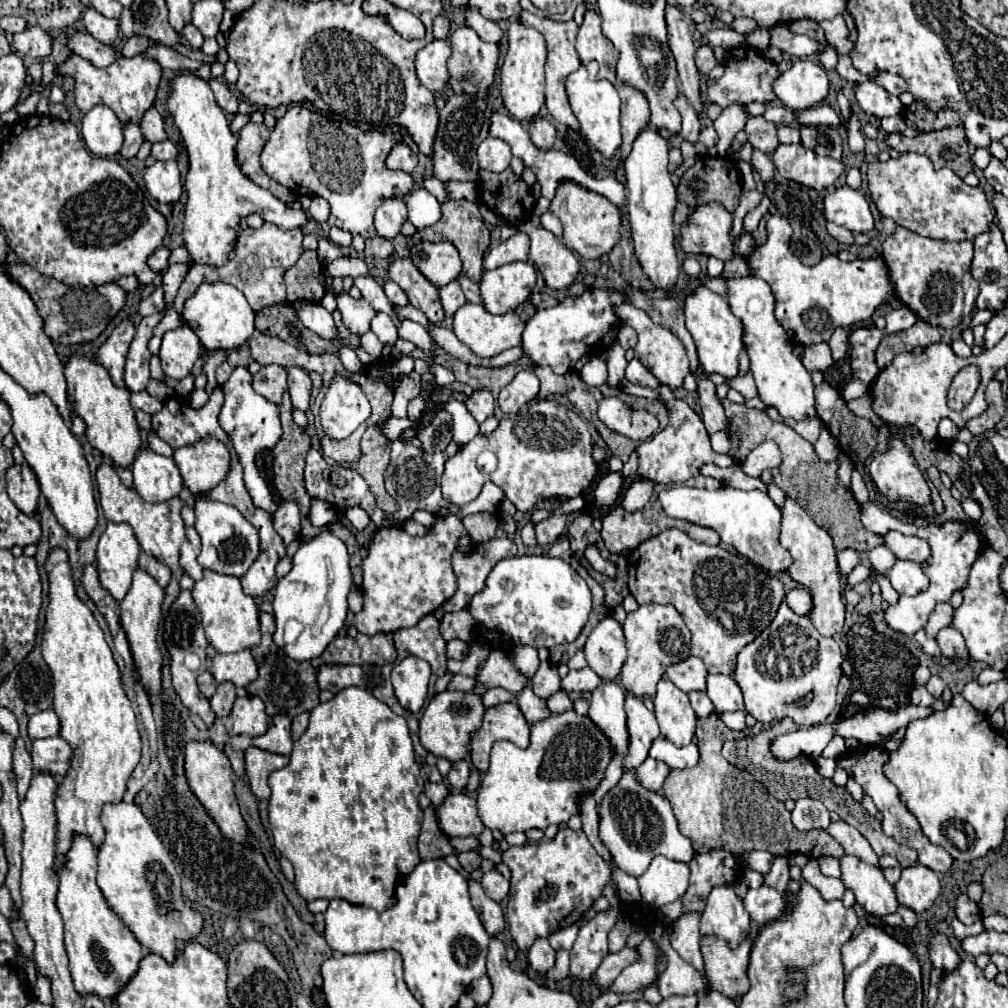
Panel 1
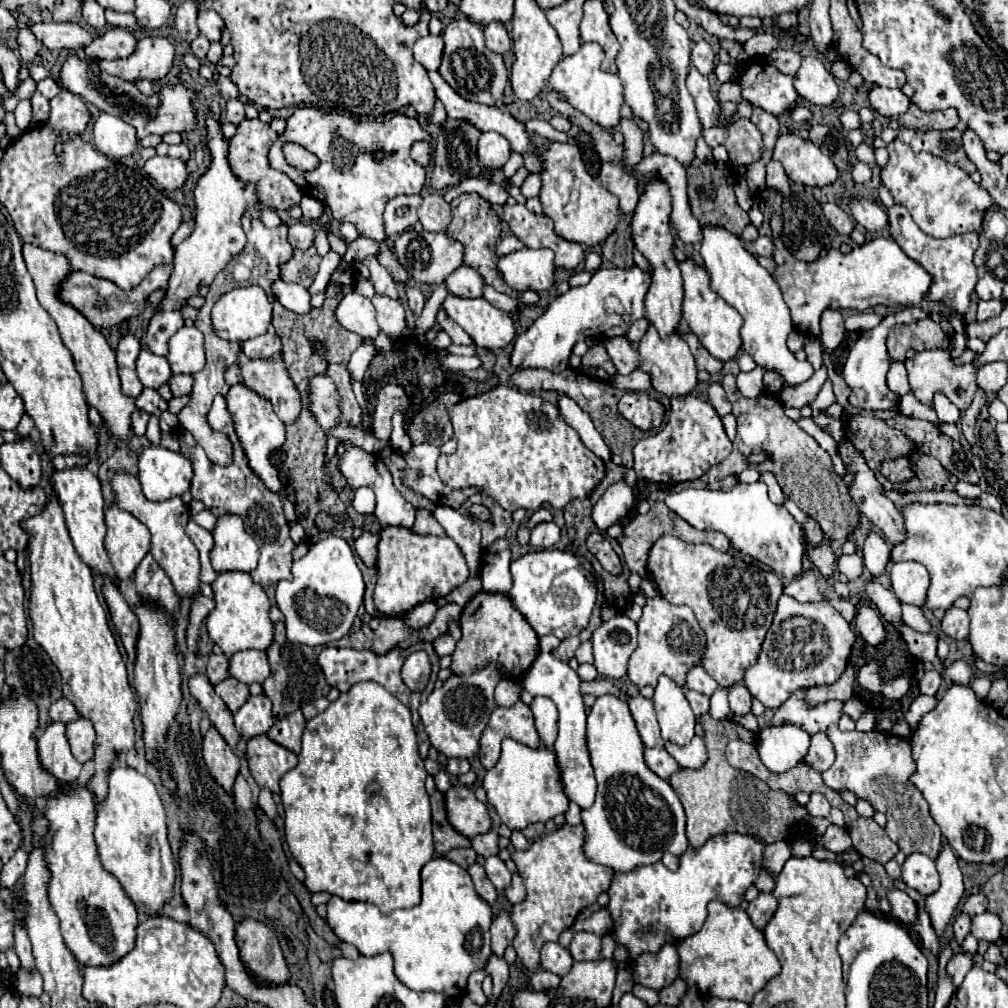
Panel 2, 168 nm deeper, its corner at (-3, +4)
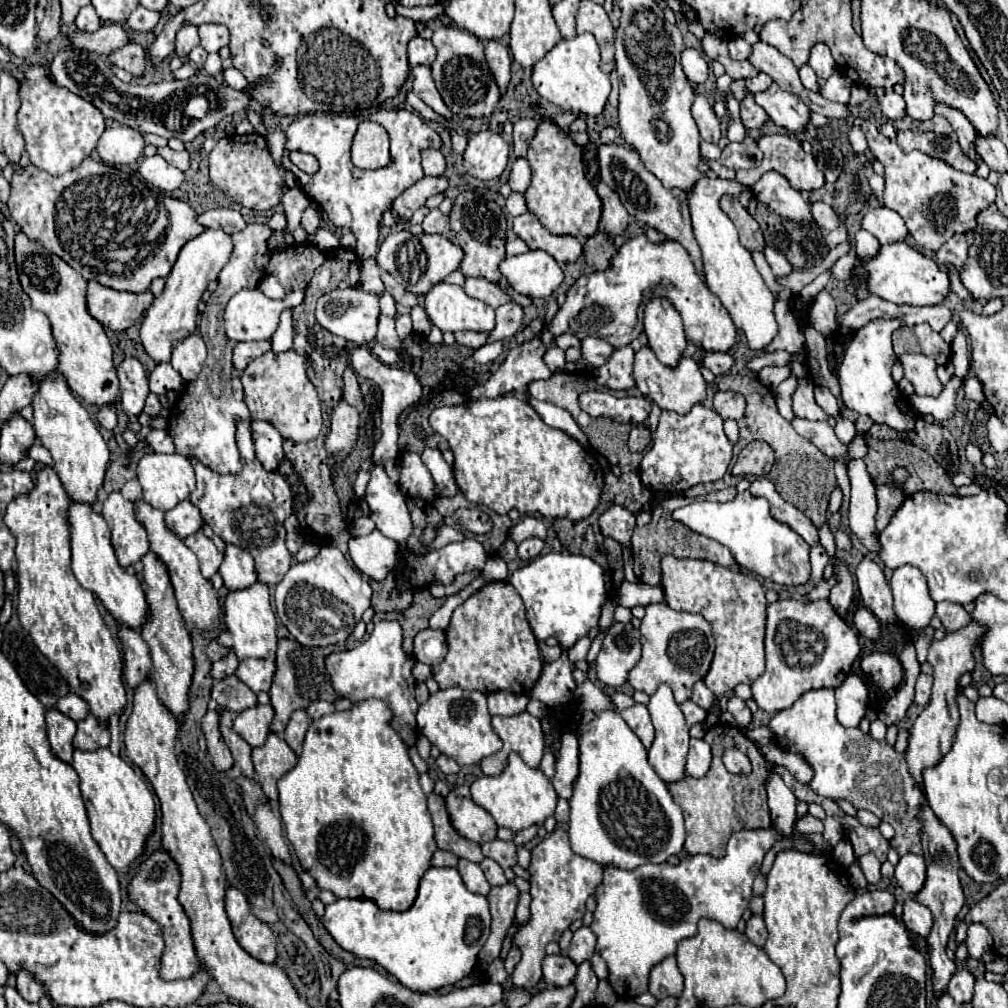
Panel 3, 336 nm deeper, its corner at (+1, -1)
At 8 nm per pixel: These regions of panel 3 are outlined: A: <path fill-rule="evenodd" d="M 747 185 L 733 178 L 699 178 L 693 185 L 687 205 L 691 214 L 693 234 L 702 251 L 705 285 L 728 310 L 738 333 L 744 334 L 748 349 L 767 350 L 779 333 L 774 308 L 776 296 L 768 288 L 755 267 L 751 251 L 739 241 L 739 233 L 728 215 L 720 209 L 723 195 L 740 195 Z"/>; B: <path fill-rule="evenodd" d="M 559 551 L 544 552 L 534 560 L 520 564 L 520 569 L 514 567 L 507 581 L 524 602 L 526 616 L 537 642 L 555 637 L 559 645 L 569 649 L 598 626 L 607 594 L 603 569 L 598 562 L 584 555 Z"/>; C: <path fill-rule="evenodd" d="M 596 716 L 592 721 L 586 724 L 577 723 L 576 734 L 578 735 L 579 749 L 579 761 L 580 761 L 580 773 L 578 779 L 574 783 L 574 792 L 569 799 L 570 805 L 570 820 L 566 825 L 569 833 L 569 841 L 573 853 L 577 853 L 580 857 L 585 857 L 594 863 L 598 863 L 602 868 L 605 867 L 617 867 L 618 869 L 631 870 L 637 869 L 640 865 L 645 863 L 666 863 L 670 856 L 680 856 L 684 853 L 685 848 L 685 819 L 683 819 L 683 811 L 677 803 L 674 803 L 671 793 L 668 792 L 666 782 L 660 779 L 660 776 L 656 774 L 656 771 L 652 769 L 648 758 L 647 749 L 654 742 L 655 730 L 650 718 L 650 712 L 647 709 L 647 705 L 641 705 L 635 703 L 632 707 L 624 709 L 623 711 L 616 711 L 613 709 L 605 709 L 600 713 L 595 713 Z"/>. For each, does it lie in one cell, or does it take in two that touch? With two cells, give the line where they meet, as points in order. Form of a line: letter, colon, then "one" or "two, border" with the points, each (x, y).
A: one
B: one
C: two, border (619, 712), (621, 718), (646, 750)

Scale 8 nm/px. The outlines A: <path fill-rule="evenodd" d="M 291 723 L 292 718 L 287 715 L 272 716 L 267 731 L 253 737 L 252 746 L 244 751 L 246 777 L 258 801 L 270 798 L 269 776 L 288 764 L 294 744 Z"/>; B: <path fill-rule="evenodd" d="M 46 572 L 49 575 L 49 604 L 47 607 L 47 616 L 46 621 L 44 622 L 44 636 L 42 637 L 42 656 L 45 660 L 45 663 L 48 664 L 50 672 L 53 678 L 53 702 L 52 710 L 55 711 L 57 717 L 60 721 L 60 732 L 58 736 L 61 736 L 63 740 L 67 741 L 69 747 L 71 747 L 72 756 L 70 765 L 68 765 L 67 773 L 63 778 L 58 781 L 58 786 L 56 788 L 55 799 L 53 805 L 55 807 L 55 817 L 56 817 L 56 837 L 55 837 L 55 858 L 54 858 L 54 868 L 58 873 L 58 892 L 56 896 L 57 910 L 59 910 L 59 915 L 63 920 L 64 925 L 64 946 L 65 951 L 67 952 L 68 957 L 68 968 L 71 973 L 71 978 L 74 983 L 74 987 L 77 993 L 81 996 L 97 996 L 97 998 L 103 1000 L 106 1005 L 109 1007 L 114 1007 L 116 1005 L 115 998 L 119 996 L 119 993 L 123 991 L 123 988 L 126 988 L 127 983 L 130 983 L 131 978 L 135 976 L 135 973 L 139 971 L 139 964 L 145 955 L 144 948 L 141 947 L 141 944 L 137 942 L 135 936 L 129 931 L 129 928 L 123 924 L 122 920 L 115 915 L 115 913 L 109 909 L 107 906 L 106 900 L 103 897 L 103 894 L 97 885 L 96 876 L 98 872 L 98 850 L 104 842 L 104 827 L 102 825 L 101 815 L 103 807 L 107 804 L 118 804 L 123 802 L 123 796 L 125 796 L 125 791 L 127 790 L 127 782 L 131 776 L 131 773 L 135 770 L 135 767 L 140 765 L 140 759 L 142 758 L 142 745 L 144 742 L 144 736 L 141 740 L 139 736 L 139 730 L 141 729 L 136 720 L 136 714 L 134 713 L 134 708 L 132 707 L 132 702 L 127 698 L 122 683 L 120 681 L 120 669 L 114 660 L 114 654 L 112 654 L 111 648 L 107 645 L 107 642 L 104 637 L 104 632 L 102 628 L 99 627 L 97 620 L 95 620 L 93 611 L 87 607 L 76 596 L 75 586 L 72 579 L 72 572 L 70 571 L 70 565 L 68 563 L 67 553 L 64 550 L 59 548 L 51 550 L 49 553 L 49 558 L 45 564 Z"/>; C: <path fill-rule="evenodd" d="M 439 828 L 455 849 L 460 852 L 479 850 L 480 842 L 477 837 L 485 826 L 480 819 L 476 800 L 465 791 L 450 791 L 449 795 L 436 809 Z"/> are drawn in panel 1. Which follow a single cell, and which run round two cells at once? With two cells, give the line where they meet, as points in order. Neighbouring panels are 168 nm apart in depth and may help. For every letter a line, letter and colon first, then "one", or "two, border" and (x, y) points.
A: two, border (252, 746), (254, 745), (267, 751), (287, 756)
B: two, border (97, 851), (84, 835), (78, 834), (66, 852), (64, 866), (57, 872)
C: two, border (476, 837), (451, 836), (449, 838)

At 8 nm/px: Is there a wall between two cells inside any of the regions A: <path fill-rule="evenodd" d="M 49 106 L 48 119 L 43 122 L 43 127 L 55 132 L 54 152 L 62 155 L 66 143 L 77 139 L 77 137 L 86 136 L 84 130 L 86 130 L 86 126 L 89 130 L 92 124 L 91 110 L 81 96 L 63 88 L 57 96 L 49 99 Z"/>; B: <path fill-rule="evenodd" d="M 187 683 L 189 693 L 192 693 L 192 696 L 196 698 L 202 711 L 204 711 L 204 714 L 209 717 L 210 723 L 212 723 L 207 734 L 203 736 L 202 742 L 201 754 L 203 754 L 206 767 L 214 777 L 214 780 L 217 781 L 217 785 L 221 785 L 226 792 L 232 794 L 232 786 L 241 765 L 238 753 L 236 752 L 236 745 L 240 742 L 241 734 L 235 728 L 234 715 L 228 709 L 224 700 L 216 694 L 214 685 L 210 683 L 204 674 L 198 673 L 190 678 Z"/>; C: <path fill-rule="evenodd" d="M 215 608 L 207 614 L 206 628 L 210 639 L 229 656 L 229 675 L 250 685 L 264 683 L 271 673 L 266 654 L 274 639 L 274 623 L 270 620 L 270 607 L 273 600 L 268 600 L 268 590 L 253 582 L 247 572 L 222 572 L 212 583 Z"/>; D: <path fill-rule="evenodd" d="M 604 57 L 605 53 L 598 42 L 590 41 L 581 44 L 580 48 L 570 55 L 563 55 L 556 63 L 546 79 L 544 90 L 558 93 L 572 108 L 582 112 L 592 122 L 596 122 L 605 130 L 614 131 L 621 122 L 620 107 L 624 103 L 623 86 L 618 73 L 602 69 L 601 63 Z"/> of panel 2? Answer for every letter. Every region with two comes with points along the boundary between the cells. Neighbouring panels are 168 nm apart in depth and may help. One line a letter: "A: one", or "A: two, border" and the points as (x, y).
A: one
B: two, border (212, 724), (221, 737), (235, 750)
C: two, border (264, 651), (249, 648), (236, 651), (229, 656)
D: one

